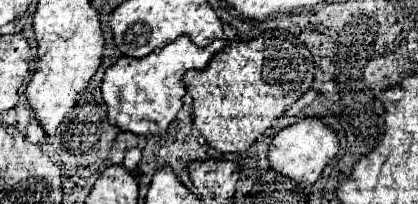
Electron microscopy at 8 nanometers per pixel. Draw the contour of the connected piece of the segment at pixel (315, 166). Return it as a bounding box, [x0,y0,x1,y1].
[267,118,339,188]

